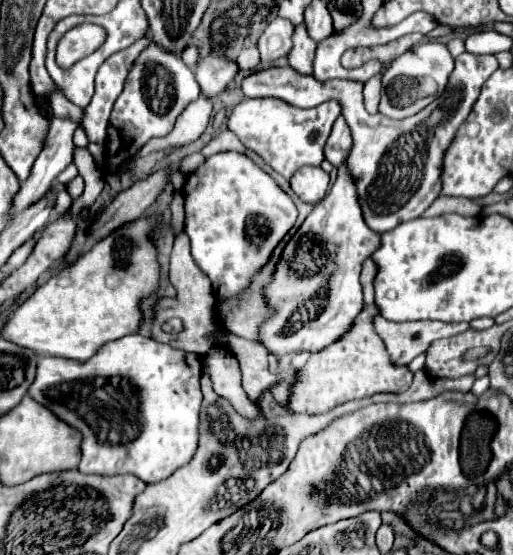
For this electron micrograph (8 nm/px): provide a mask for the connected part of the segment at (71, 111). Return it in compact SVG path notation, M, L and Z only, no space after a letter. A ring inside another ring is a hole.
M54 94L50 98L50 106L52 106L52 116L54 118L68 118L76 124L82 122L84 118L84 110L82 108L76 108L68 98L64 98L62 94Z

